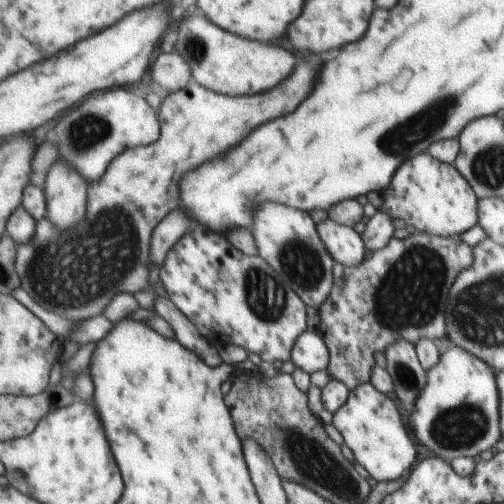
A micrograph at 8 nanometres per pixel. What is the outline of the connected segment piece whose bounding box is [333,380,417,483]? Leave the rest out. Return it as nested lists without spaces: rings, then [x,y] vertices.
[[[369,380],[350,390],[350,401],[334,414],[334,418],[333,426],[342,435],[344,444],[351,450],[355,462],[359,462],[377,483],[398,483],[403,474],[411,472],[417,454],[415,446],[407,436],[393,402],[373,387]]]

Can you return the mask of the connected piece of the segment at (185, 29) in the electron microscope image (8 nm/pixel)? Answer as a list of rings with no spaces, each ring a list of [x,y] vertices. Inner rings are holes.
[[[191,16],[181,24],[174,50],[187,60],[199,84],[223,95],[247,96],[273,90],[295,68],[295,54],[281,44],[244,38],[215,26],[205,16]]]

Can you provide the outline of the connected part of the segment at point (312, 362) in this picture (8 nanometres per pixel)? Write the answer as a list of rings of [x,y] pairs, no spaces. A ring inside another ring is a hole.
[[[318,329],[304,331],[292,349],[292,363],[295,368],[303,368],[307,373],[327,370],[330,351]]]

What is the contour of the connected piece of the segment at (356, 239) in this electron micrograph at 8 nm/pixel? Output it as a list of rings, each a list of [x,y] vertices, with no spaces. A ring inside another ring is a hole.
[[[329,216],[316,226],[336,263],[351,267],[363,261],[365,248],[360,236],[351,227],[335,223]]]

